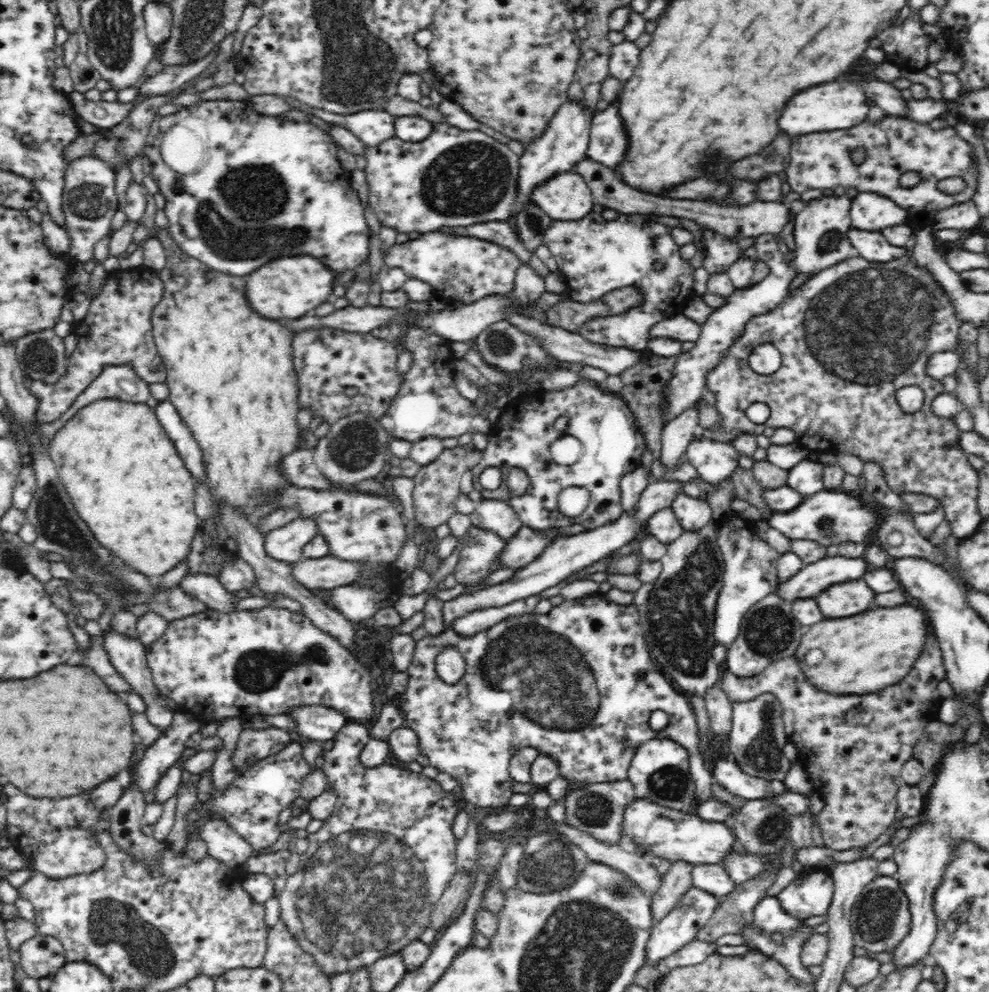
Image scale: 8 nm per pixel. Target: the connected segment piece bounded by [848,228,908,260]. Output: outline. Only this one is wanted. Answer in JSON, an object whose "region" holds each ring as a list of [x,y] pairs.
{"region":[[[852,228],[849,242],[866,260],[896,260],[896,256],[908,256],[906,248],[892,246],[880,232],[864,232]]]}

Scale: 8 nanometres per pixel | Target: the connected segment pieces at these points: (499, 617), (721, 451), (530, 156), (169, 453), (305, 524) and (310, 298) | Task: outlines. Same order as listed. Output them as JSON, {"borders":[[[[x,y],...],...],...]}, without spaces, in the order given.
{"borders":[[[[531,595],[528,598],[524,598],[524,600],[515,600],[515,602],[502,607],[471,611],[460,618],[456,618],[450,628],[462,633],[463,636],[488,630],[490,626],[496,625],[498,622],[506,620],[506,618],[532,611],[536,608],[540,599],[540,595]]],[[[698,437],[689,442],[685,455],[688,462],[698,471],[702,480],[710,484],[730,478],[738,465],[739,452],[733,443]]],[[[567,100],[551,118],[551,124],[548,124],[544,136],[540,136],[534,143],[524,146],[523,154],[519,158],[518,192],[520,204],[518,208],[532,202],[531,195],[533,194],[534,185],[548,177],[552,177],[556,173],[572,171],[577,161],[580,161],[582,157],[588,157],[587,148],[589,146],[593,116],[594,111],[585,102]]],[[[100,397],[81,408],[51,437],[48,445],[60,480],[68,491],[73,506],[94,532],[95,540],[118,556],[135,572],[153,579],[172,571],[187,561],[200,517],[195,511],[195,481],[191,472],[169,439],[155,409],[143,401],[124,401],[116,397]]],[[[294,518],[265,534],[264,549],[271,558],[294,565],[302,560],[304,546],[318,533],[312,518]]],[[[306,253],[298,256],[284,256],[278,260],[272,260],[264,264],[260,270],[252,272],[248,276],[248,288],[246,296],[252,308],[260,312],[260,316],[276,316],[276,320],[282,318],[298,319],[306,314],[313,313],[317,306],[333,298],[332,270],[320,257]]]]}

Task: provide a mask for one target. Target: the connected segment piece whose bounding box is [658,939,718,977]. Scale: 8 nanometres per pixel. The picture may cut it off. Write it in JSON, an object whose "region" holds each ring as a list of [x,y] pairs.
{"region":[[[694,939],[668,958],[663,958],[658,962],[658,968],[662,972],[661,976],[666,976],[668,970],[672,970],[683,966],[694,966],[704,962],[708,956],[716,954],[718,945],[714,942],[702,942]]]}

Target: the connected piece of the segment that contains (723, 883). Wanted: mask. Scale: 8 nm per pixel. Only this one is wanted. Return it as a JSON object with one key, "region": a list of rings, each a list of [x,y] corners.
{"region":[[[698,864],[692,865],[693,885],[701,888],[715,897],[722,897],[730,894],[736,888],[728,871],[722,864]]]}

